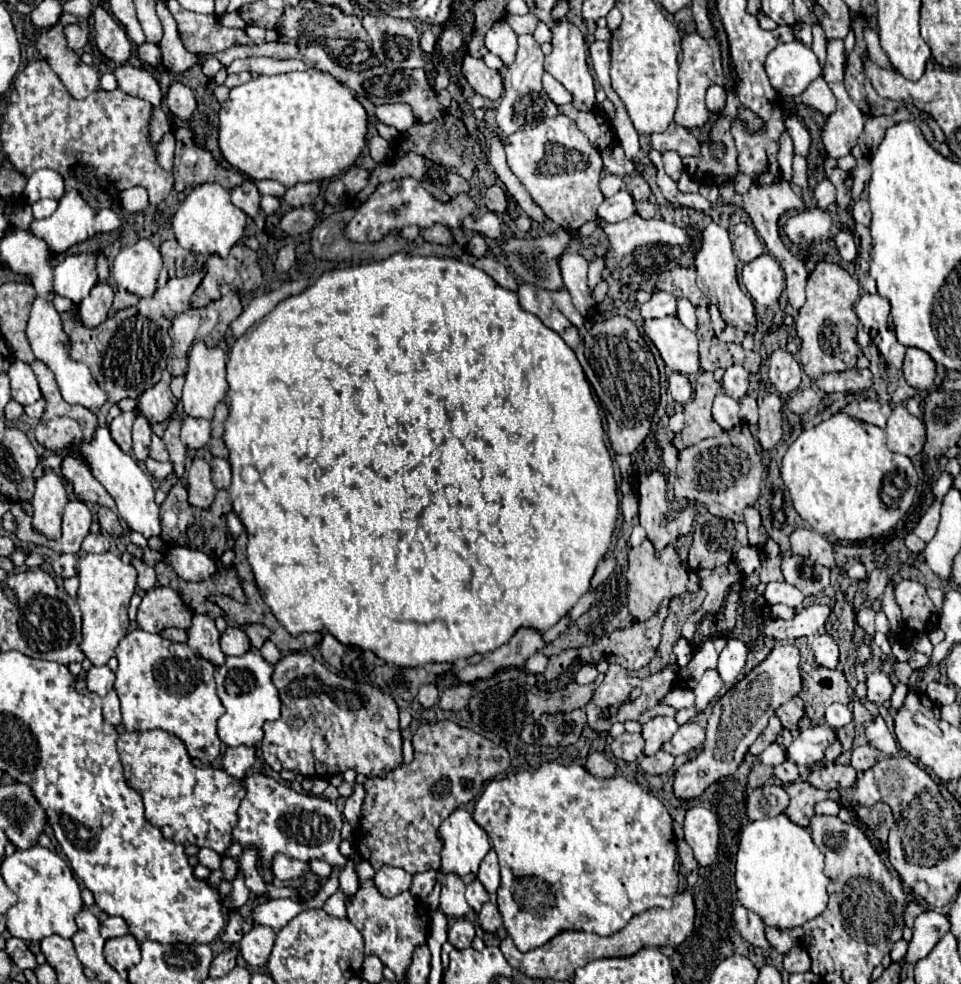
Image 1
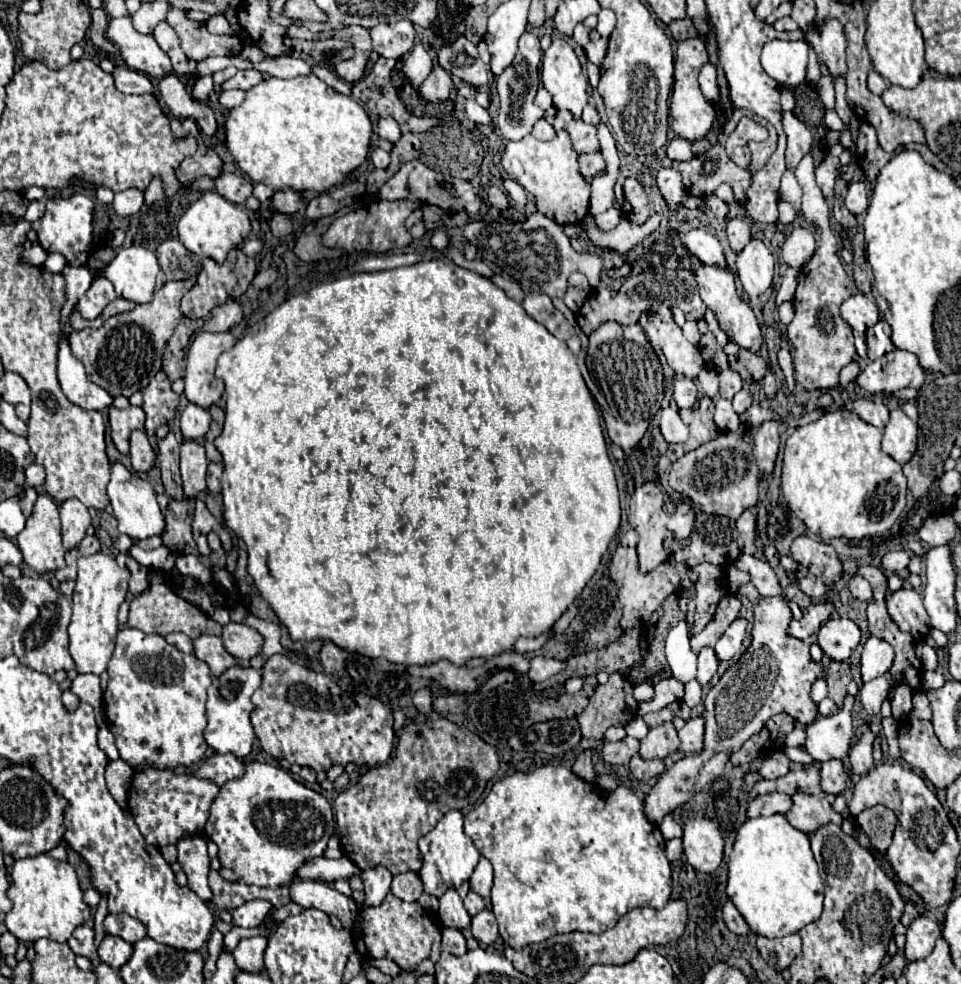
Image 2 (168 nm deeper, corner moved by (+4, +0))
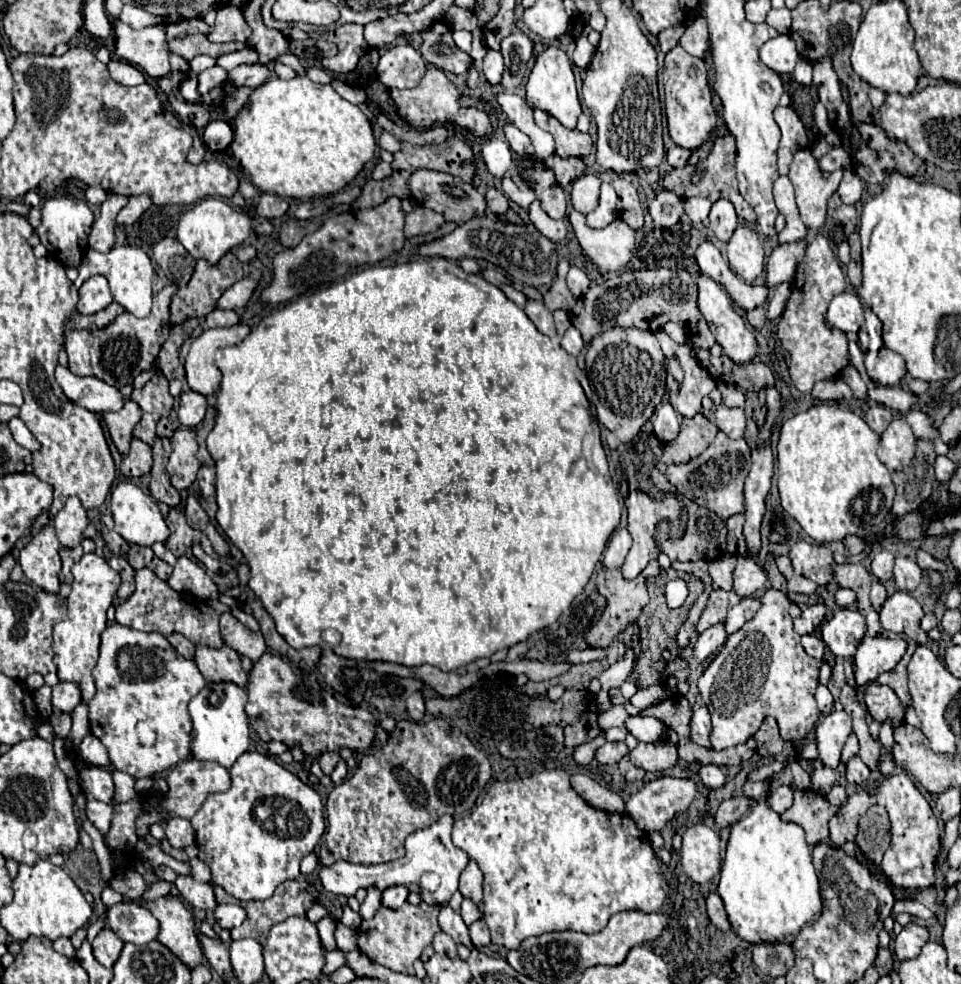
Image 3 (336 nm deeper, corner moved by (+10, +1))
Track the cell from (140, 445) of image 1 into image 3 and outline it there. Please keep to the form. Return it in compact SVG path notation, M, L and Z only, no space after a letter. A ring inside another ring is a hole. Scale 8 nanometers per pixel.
M132 438L130 452L122 460L121 474L126 478L141 477L142 474L148 474L150 468L152 468L152 448L146 442Z

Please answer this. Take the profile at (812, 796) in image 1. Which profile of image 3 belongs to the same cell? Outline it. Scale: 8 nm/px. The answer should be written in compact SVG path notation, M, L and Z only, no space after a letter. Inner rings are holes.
M796 790L794 804L782 814L784 822L800 824L806 832L808 844L818 844L828 840L828 820L838 812L822 794L814 790Z

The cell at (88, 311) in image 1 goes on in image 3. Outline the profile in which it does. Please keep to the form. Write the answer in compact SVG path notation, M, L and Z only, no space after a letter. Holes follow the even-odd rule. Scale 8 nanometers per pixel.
M92 276L82 284L80 300L78 300L76 308L80 314L88 316L88 314L96 314L98 310L106 308L110 302L112 302L112 294L110 294L106 278Z

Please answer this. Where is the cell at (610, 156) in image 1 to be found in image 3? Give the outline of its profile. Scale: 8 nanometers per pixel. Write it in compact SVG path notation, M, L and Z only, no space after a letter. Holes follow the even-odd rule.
M552 154L544 162L546 162L546 166L550 166L556 172L558 184L562 184L562 186L568 186L570 182L574 182L586 170L586 162L582 158L576 158L576 156L560 158L558 154Z

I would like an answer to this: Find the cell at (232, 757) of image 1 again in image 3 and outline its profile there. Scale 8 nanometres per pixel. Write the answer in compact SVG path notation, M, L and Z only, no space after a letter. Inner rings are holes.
M190 758L172 768L166 782L170 792L162 806L170 810L170 816L192 818L206 800L206 794L230 788L230 772L218 762Z

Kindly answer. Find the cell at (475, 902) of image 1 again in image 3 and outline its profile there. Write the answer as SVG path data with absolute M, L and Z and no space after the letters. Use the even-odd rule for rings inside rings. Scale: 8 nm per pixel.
M464 898L460 912L462 912L462 918L464 918L464 922L466 922L468 926L470 926L472 922L476 922L476 920L482 916L480 910L478 910L478 906L476 906L472 900L468 900L468 898Z

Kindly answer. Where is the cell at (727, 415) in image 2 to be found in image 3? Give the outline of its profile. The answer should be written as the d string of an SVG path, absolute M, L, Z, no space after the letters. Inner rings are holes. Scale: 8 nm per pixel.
M724 404L716 406L716 424L730 438L742 438L746 428L746 418L742 408L728 408Z

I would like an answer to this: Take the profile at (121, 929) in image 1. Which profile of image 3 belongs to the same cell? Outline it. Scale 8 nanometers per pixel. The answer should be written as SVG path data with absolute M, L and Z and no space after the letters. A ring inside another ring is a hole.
M122 902L108 908L108 926L120 940L132 944L146 944L158 936L158 920L146 908Z

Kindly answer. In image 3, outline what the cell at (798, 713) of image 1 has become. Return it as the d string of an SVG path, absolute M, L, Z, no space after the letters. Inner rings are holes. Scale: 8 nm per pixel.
M764 718L760 730L754 734L756 742L758 742L758 754L764 756L764 758L770 758L770 756L776 756L782 752L784 748L784 740L778 732L778 724L774 718Z

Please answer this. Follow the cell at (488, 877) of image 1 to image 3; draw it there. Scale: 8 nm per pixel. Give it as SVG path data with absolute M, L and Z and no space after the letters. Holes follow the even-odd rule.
M474 860L468 862L468 866L464 868L462 876L460 876L460 892L464 898L470 898L474 904L478 904L482 900L482 882L484 882L484 874L478 868L478 864Z

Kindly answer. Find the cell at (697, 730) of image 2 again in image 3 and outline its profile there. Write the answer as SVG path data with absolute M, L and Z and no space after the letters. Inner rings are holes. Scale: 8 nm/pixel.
M706 706L694 710L692 714L692 720L690 720L690 740L704 746L704 748L710 748L710 742L708 742L708 736L710 736L710 714L706 710Z

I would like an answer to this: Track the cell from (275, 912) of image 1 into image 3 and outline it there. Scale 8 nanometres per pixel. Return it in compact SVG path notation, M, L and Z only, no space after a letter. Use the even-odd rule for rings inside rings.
M220 904L214 910L216 914L216 922L220 924L220 928L236 928L246 920L246 910L240 904Z

